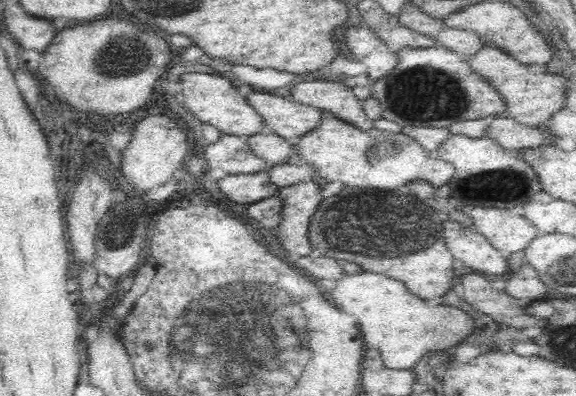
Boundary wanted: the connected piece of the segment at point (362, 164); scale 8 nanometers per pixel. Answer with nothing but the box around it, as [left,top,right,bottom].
[295,110,456,190]

